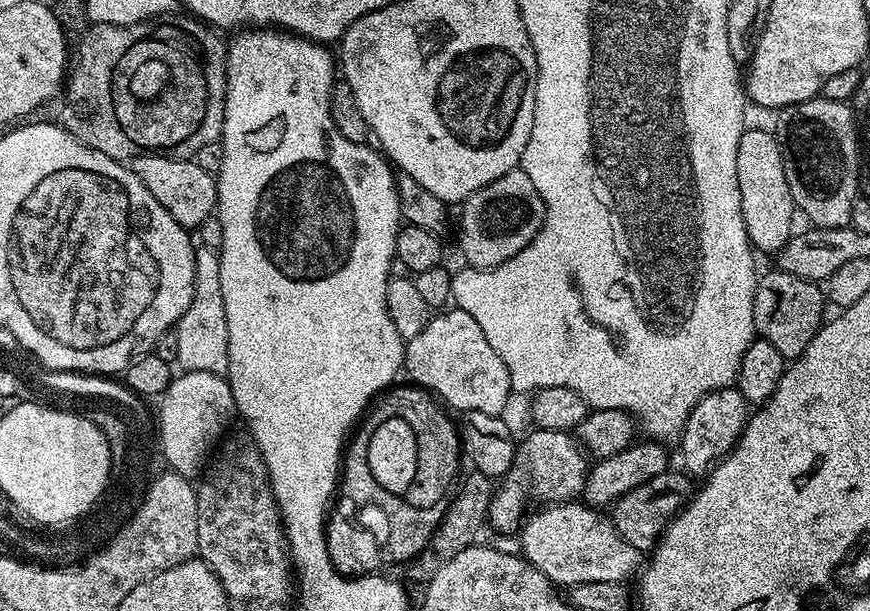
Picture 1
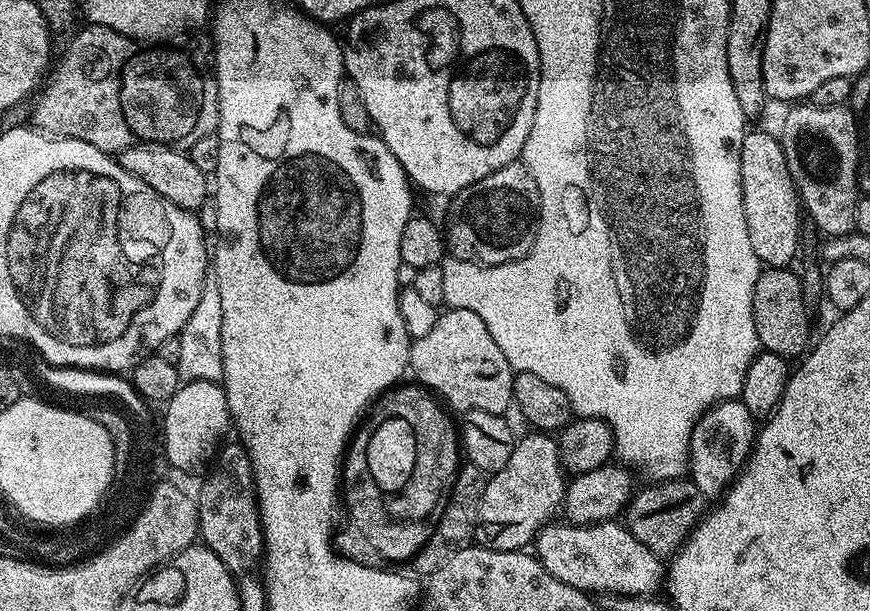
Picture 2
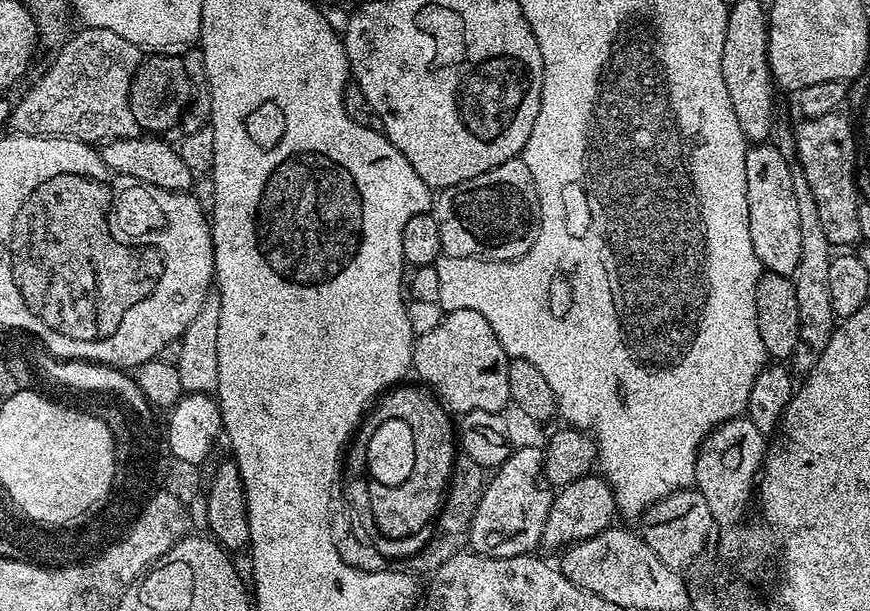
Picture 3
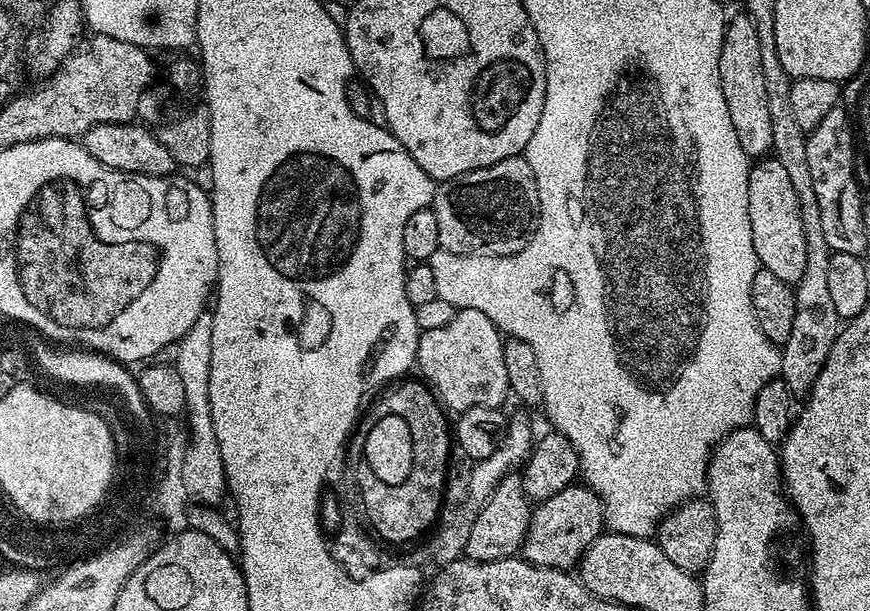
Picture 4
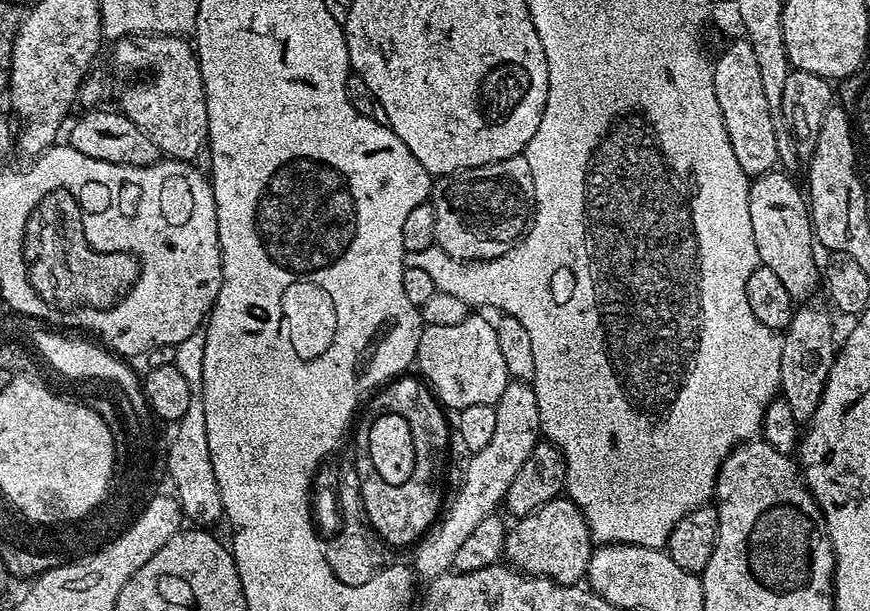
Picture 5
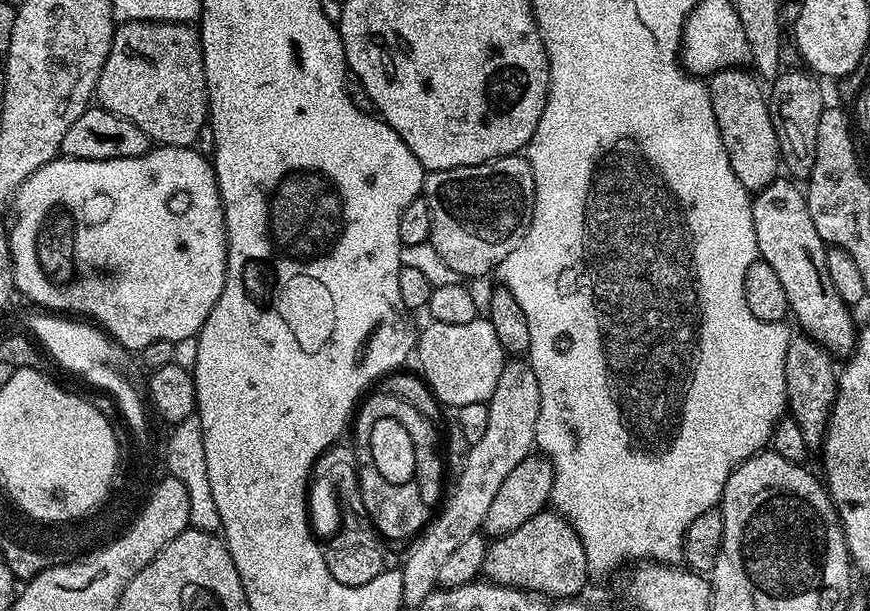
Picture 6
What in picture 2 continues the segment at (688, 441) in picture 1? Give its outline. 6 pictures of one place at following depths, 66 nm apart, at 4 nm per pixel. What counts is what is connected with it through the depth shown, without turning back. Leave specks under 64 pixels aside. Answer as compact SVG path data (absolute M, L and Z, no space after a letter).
M738 398L724 400L700 415L690 438L687 471L704 497L719 497L740 475L740 469L752 452L752 445L756 443L757 431L757 421Z

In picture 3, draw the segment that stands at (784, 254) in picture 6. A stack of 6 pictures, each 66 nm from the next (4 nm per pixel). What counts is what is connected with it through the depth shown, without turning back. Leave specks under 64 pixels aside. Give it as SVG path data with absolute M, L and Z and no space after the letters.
M756 142L746 154L746 202L750 210L750 242L754 242L754 254L758 254L761 269L791 277L798 266L798 254L802 254L802 234L798 234L798 201L794 198L792 164L789 157L780 153L775 143Z

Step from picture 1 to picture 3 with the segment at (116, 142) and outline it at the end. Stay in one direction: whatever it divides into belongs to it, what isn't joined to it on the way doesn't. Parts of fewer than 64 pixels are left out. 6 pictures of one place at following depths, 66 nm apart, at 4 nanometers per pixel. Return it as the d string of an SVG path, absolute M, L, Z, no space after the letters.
M101 28L79 29L81 32L69 35L65 44L51 58L52 65L32 84L32 89L17 102L8 116L8 124L13 133L22 136L57 136L63 140L77 140L83 144L99 146L110 140L141 135L142 129L136 125L130 110L128 95L134 74L142 59L142 50L134 42L126 42L114 30Z

